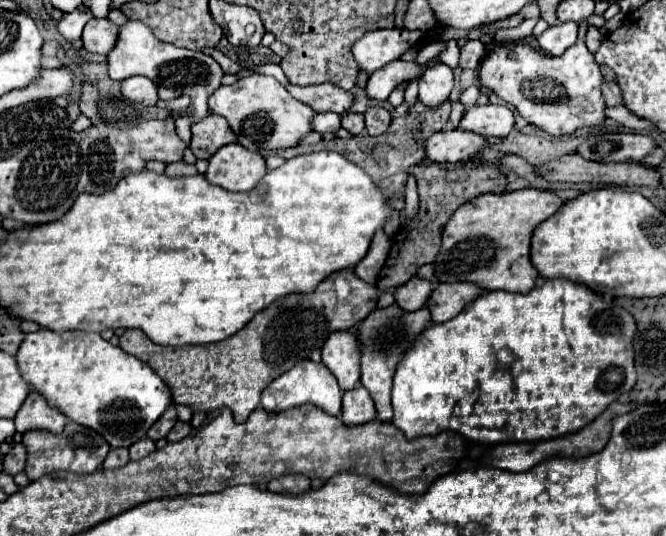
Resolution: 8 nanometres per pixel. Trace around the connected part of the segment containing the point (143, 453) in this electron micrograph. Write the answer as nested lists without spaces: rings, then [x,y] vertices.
[[[143,437],[143,439],[139,439],[137,443],[133,443],[133,445],[129,447],[131,459],[135,459],[135,461],[147,457],[151,451],[155,451],[155,441],[149,439],[149,437]]]

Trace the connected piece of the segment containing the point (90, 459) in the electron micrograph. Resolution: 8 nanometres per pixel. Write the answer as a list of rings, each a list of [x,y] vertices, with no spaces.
[[[69,421],[61,435],[53,435],[47,431],[29,431],[23,435],[23,445],[27,449],[27,465],[23,473],[29,477],[29,481],[37,481],[39,477],[53,471],[73,471],[77,475],[95,473],[111,451],[109,443],[97,431],[77,425],[75,421]]]

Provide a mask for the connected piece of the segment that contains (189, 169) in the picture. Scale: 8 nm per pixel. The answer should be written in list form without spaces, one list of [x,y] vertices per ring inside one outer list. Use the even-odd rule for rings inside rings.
[[[185,161],[171,163],[171,165],[167,165],[167,169],[165,169],[165,175],[171,175],[171,177],[183,177],[183,175],[195,175],[195,173],[197,173],[195,165],[187,165]]]

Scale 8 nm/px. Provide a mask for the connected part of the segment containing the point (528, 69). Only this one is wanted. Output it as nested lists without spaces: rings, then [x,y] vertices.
[[[587,20],[578,26],[577,43],[563,55],[549,57],[523,43],[495,43],[479,65],[479,83],[511,103],[519,115],[549,135],[567,135],[579,127],[601,125],[605,119],[605,99],[601,95],[603,75],[585,47]]]

